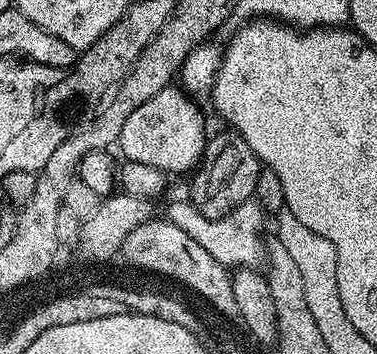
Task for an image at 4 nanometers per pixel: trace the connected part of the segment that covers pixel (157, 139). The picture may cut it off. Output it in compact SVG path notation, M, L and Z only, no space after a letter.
M169 86L161 90L161 94L153 94L149 102L137 106L125 121L125 130L121 130L117 148L123 151L122 159L157 166L157 170L168 174L190 173L203 159L203 149L209 139L209 132L203 129L203 118L191 105L191 100L182 87Z

